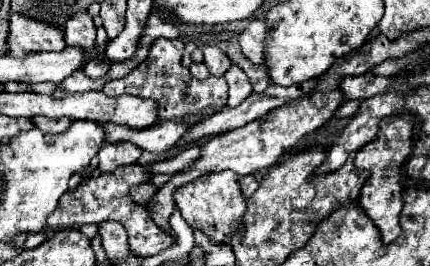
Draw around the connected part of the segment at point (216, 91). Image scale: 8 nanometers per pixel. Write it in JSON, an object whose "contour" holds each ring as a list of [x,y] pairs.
{"contour":[[[158,38],[154,40],[154,44],[150,46],[150,54],[144,62],[140,62],[130,74],[126,74],[124,78],[116,78],[104,84],[102,92],[106,96],[140,96],[140,98],[150,98],[154,100],[158,118],[182,118],[186,114],[202,114],[202,110],[222,110],[226,106],[226,80],[224,78],[206,78],[206,80],[196,80],[190,76],[190,72],[186,68],[182,68],[180,60],[184,54],[184,42],[182,40],[170,40],[170,38]]]}

